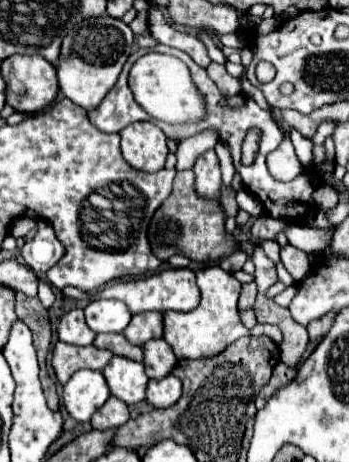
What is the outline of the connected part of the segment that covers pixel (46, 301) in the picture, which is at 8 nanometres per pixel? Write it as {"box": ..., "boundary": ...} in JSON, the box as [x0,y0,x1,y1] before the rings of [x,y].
{"box":[37,280,55,308],"boundary":[[[39,280],[39,294],[37,296],[39,296],[39,300],[43,302],[45,308],[51,308],[55,296],[53,296],[53,292],[51,292],[51,288],[49,288],[49,284],[45,280]]]}

